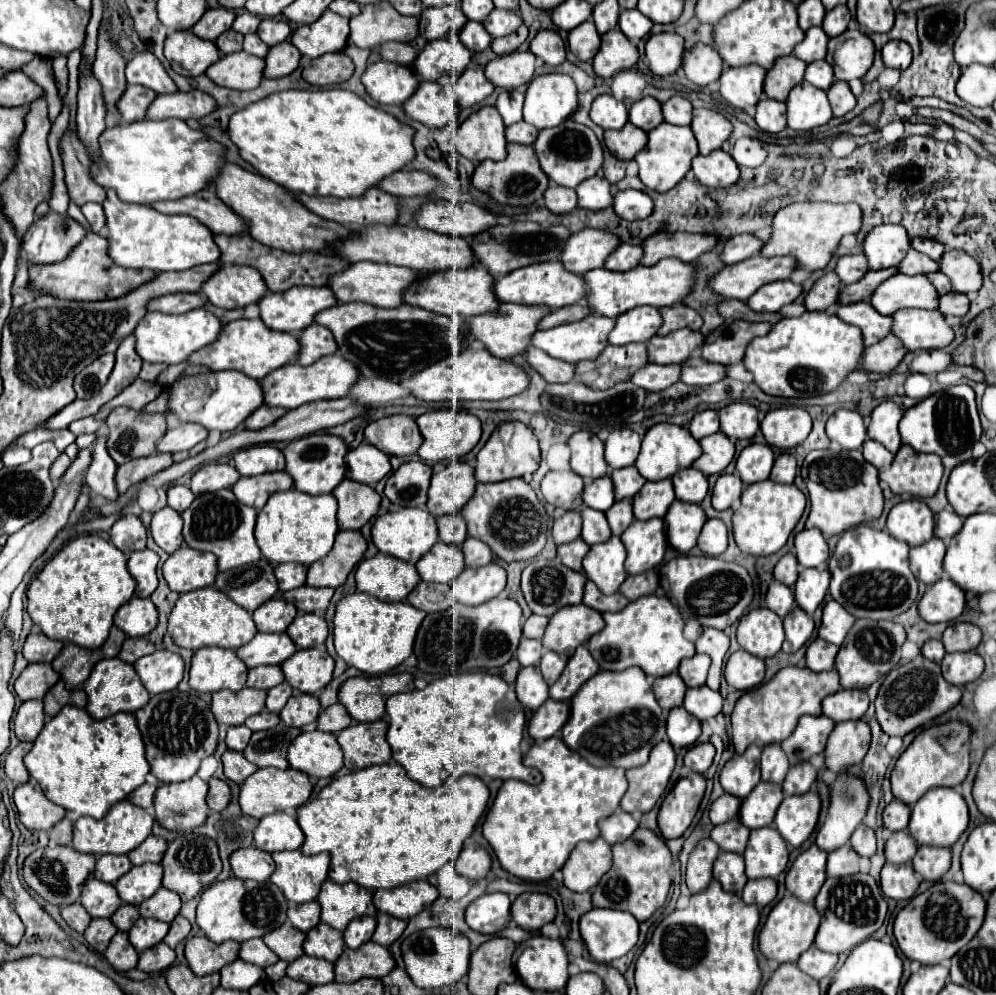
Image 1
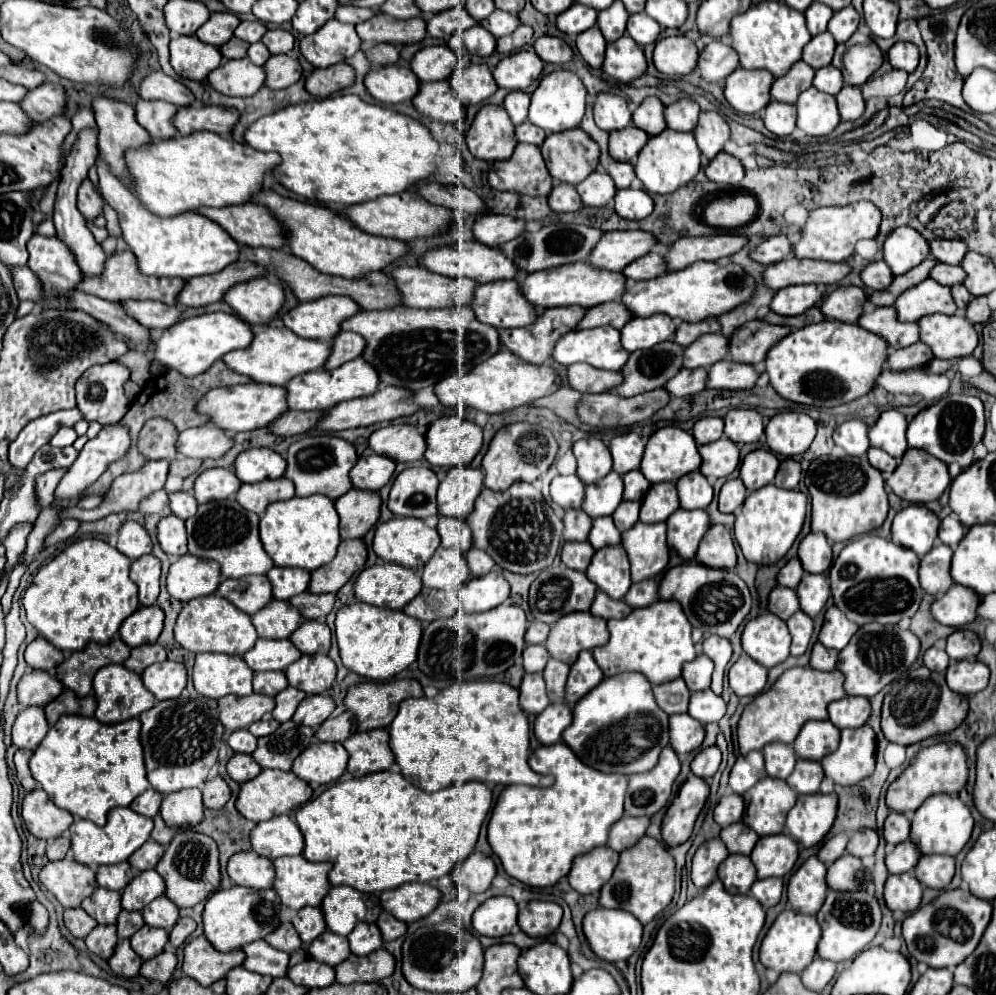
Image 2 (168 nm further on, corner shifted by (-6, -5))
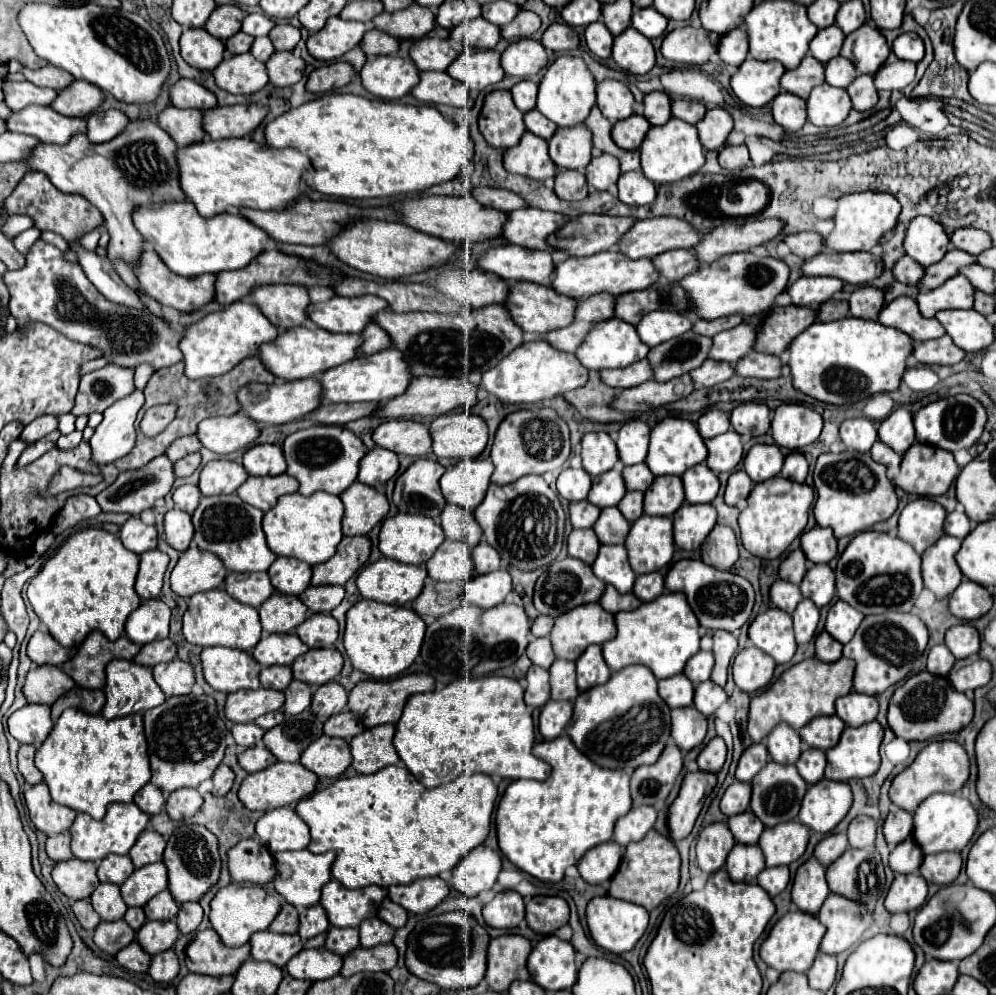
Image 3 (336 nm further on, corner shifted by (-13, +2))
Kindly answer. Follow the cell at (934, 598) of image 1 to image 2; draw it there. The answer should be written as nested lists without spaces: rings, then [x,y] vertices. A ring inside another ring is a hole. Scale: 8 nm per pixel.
[[[954,583],[944,595],[934,599],[930,613],[942,625],[964,627],[966,623],[974,621],[978,605],[980,605],[980,597],[972,589]]]

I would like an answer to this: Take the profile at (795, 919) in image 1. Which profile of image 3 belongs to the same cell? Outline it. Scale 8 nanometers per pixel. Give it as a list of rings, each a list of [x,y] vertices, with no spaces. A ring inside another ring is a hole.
[[[791,910],[771,928],[769,936],[763,940],[763,944],[759,948],[759,956],[767,966],[771,966],[779,972],[787,972],[787,970],[807,972],[819,952],[819,942],[823,938],[823,934],[825,934],[825,926],[817,920],[817,916],[805,914],[801,910]]]

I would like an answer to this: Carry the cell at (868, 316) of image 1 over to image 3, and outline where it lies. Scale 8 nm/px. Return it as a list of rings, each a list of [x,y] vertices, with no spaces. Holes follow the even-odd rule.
[[[899,296],[887,304],[879,314],[879,322],[909,334],[915,342],[945,336],[945,328],[937,322],[937,318],[923,318],[917,308],[917,300],[909,296]]]

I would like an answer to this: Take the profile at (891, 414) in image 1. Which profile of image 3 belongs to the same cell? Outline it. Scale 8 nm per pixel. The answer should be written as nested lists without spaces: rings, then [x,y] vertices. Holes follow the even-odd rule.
[[[897,408],[891,416],[887,416],[879,426],[879,440],[891,446],[897,454],[905,454],[915,442],[911,412],[905,408]]]

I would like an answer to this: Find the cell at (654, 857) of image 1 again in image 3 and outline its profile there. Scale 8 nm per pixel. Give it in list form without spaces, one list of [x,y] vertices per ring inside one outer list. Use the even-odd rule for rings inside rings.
[[[649,830],[641,842],[631,842],[625,848],[625,856],[617,874],[611,878],[609,896],[639,904],[647,910],[659,906],[667,896],[671,896],[679,886],[679,866],[681,858],[675,844],[655,830]]]

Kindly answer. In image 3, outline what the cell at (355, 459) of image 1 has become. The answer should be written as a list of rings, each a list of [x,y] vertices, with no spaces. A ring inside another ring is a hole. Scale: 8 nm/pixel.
[[[375,446],[359,462],[357,482],[373,486],[373,488],[381,488],[389,478],[395,476],[397,470],[399,470],[397,454],[387,450],[387,448]]]

